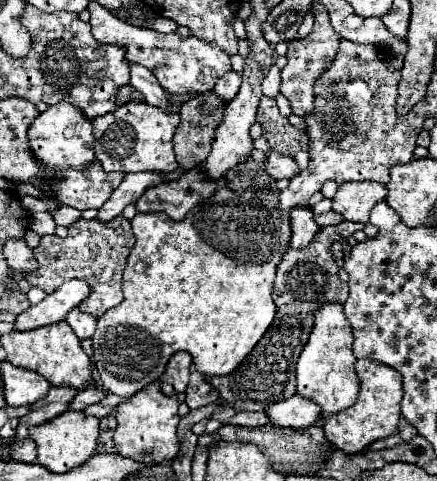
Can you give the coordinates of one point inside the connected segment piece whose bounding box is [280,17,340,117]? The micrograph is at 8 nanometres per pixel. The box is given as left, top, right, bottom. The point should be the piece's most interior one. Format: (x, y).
(307, 60)

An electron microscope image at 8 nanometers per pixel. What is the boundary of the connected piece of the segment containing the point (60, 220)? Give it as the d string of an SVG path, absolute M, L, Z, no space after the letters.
M62 205L62 209L58 209L58 213L54 213L54 221L56 221L56 225L70 227L74 221L78 221L78 211L74 207Z

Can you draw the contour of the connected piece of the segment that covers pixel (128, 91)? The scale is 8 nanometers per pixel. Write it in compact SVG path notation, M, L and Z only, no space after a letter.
M126 85L126 87L120 89L116 105L120 107L120 105L126 105L126 103L130 103L130 101L144 101L144 99L142 99L142 93L138 93L138 91L134 91L130 85Z

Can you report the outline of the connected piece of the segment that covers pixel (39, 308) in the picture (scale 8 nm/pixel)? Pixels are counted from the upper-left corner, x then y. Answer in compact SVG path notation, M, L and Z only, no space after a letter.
M70 279L66 281L62 287L58 287L54 293L46 295L44 301L40 301L38 305L30 307L28 311L20 313L14 329L18 331L30 331L36 327L44 327L44 325L52 325L52 323L60 323L66 319L66 315L78 307L88 295L90 295L90 285L82 279Z

